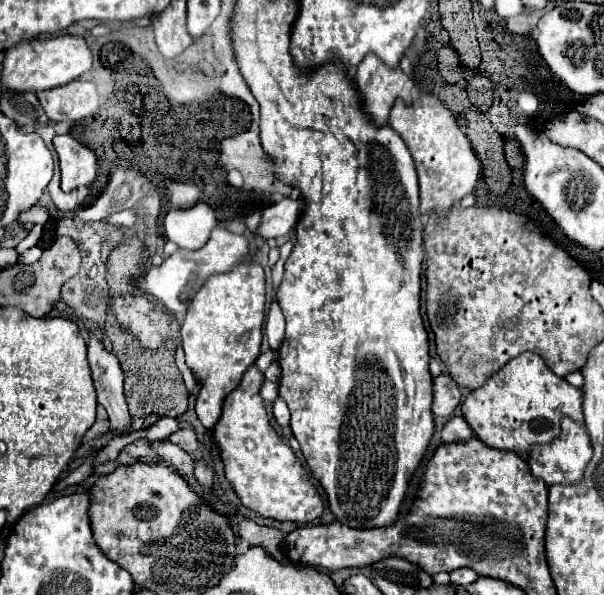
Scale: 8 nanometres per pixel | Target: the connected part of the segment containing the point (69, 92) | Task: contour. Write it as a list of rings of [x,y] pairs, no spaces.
[[[75,79],[67,85],[37,93],[51,121],[83,121],[101,107],[101,97],[93,81]]]

